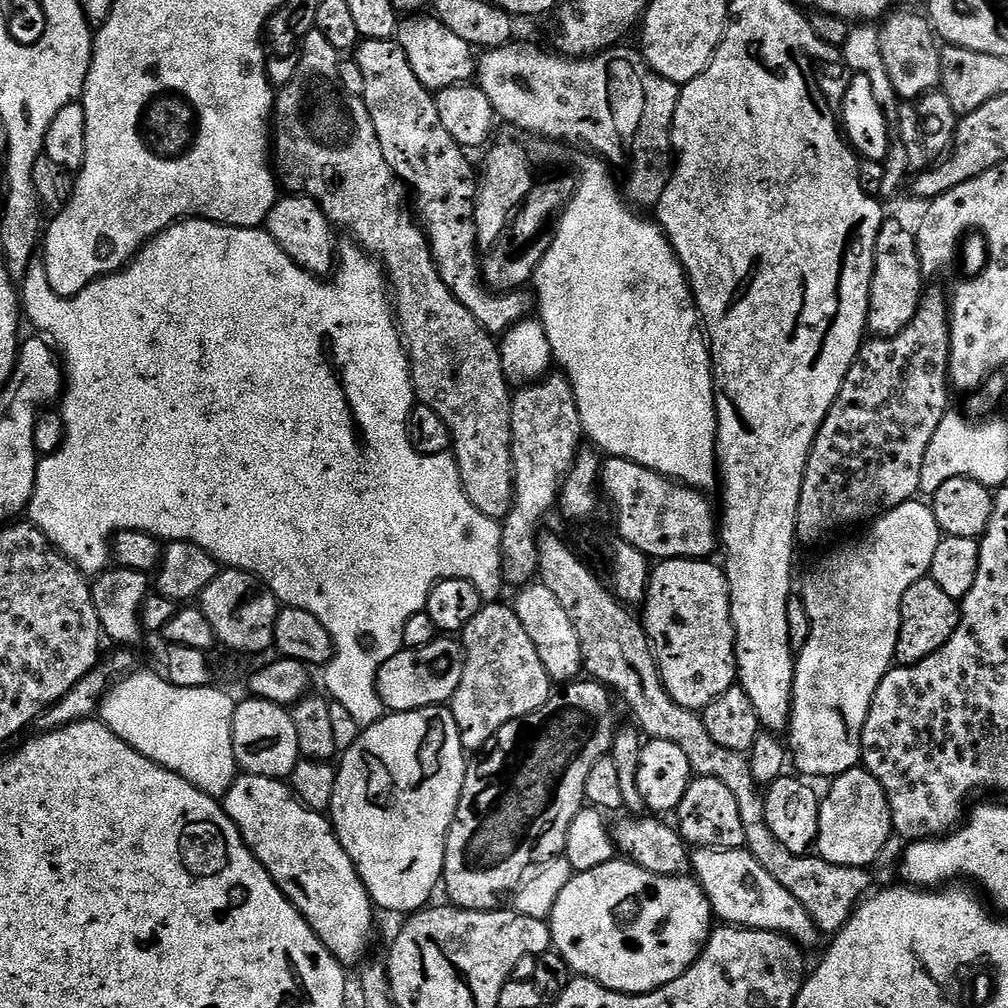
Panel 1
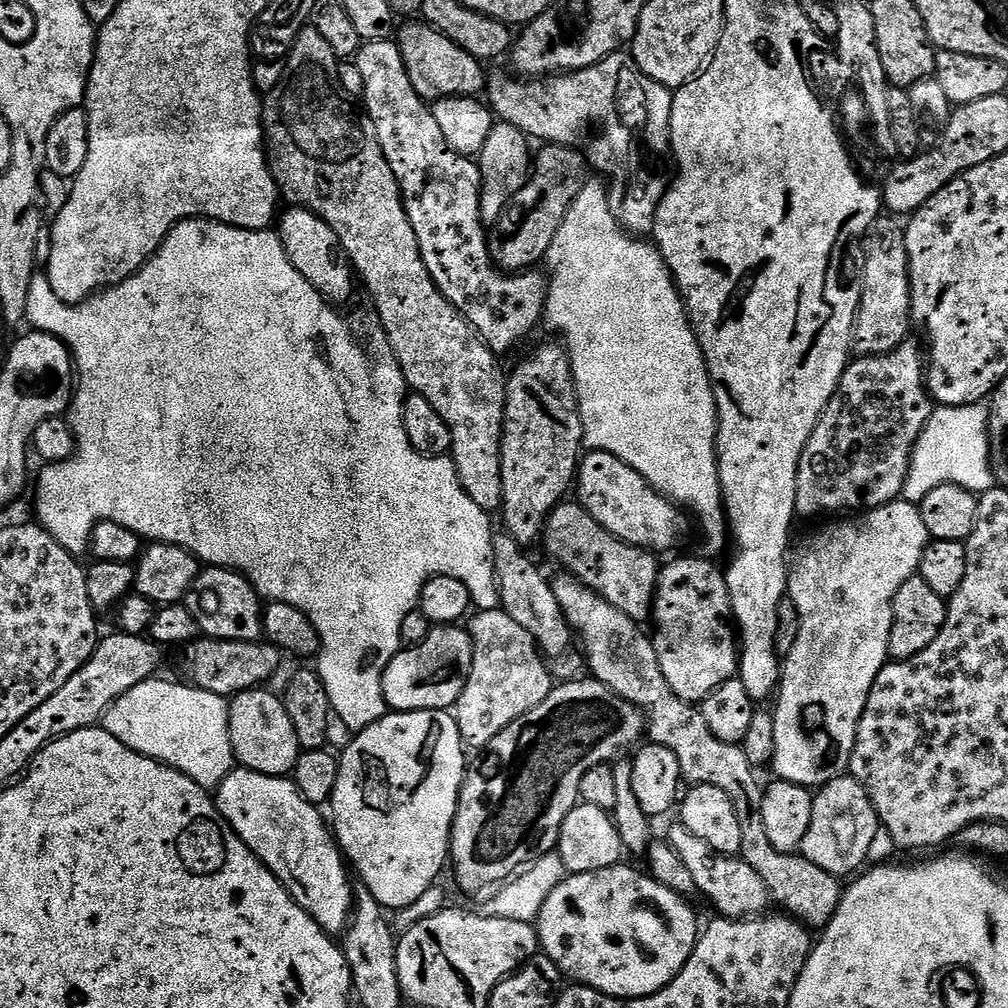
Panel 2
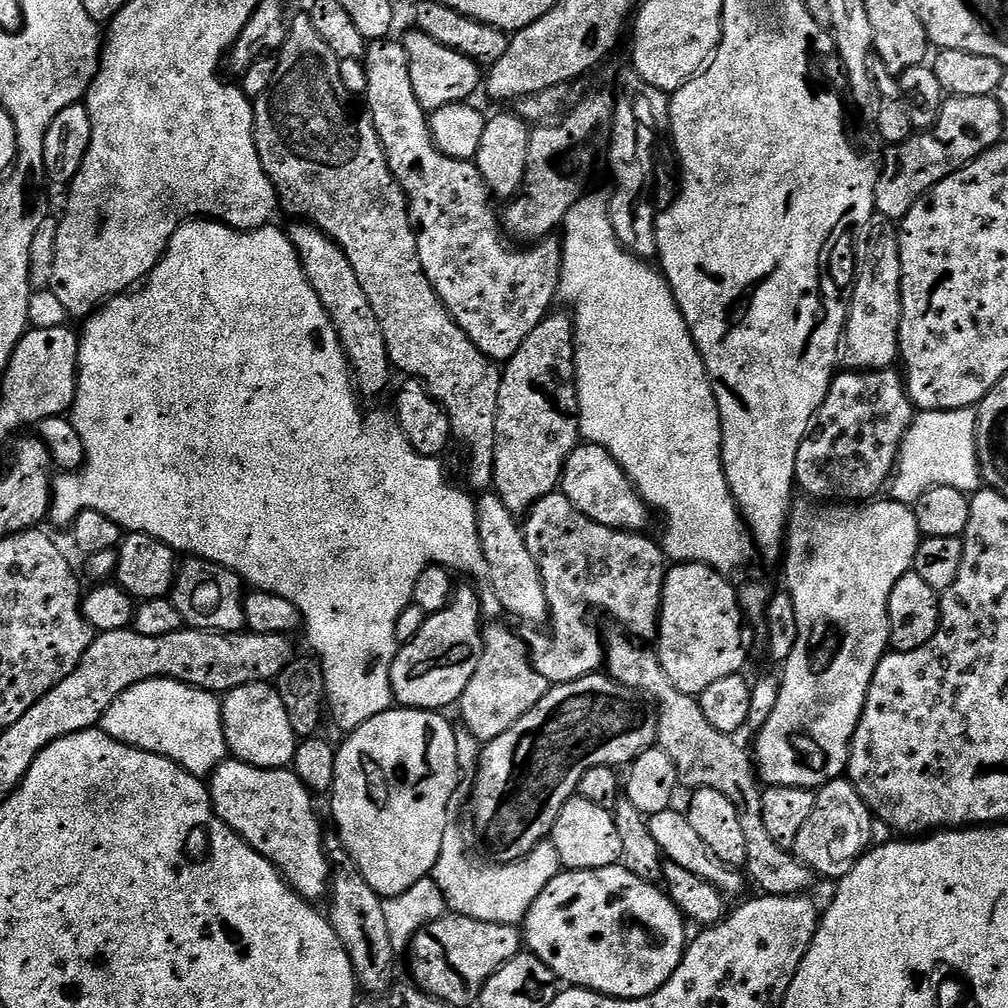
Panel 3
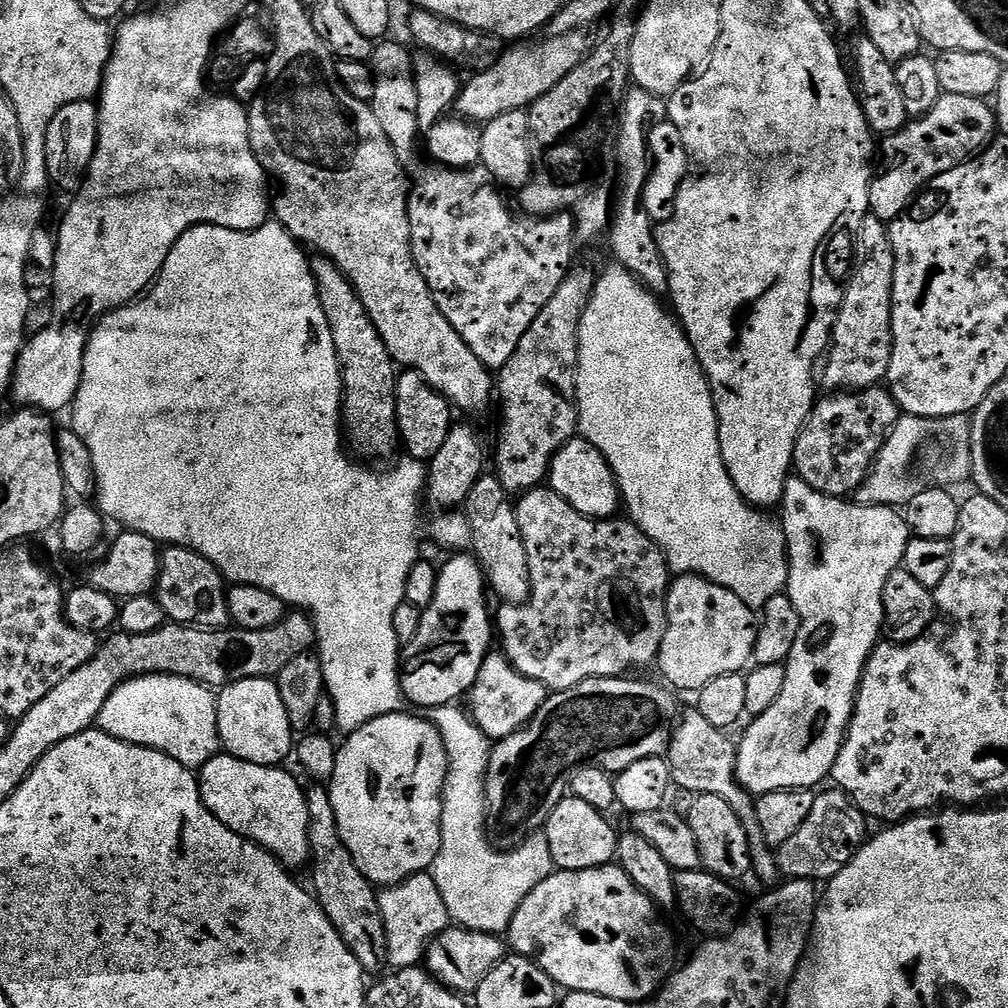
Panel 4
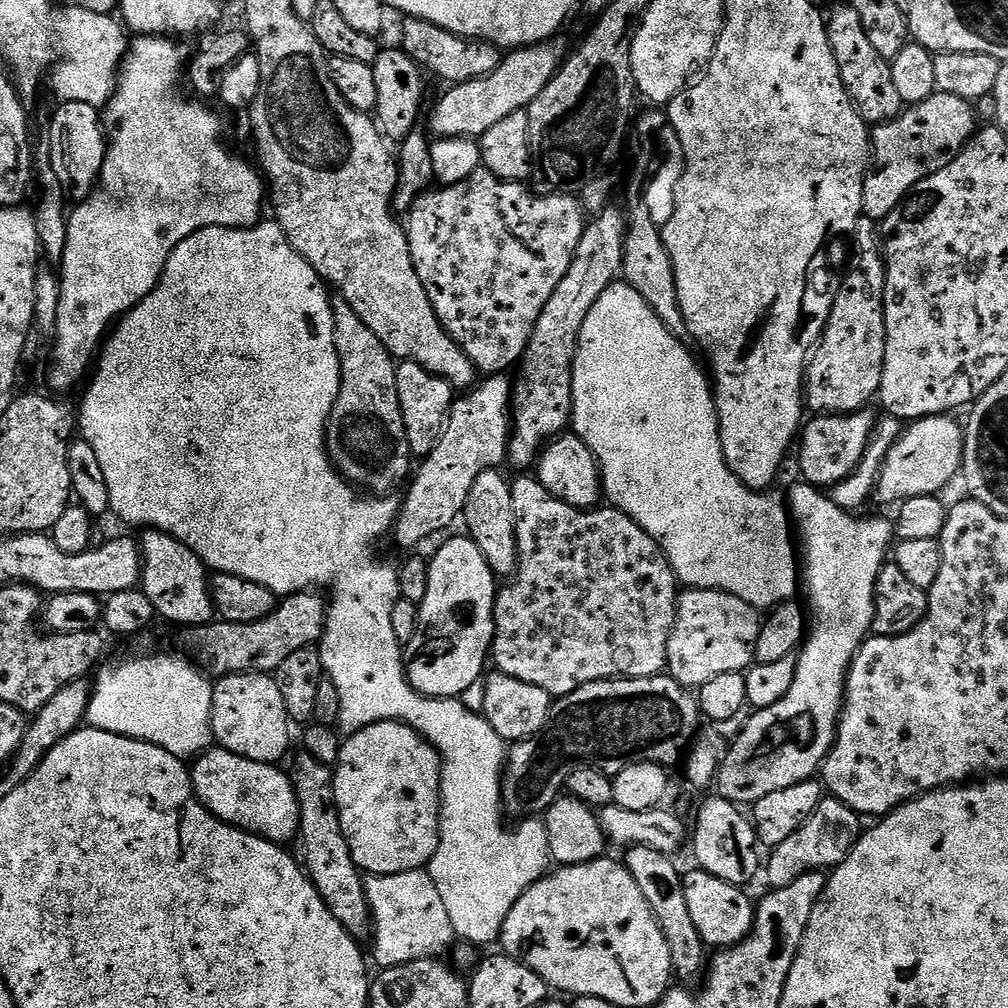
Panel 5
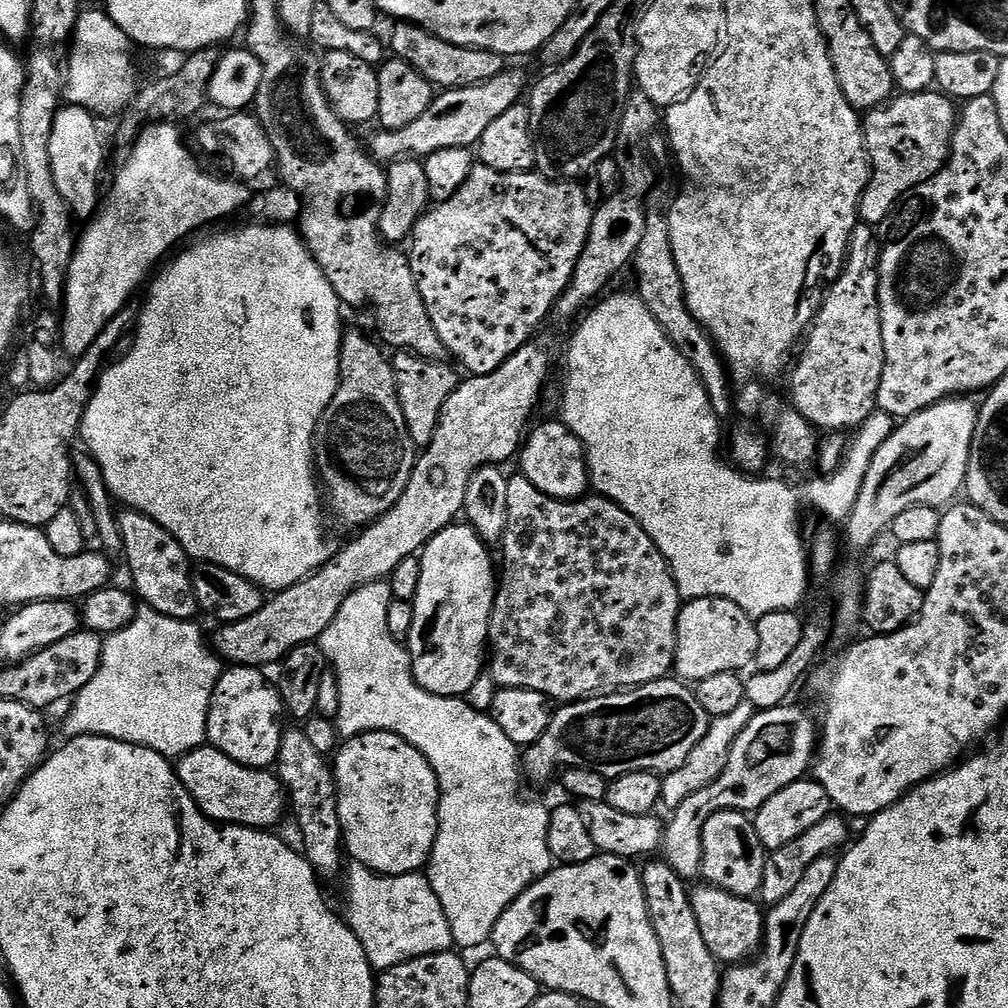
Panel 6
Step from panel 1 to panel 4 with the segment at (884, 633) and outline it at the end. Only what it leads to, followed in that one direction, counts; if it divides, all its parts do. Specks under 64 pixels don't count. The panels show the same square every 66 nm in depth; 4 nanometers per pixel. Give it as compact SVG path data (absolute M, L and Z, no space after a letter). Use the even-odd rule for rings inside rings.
M789 475L784 484L784 496L778 505L779 511L784 511L782 527L784 529L784 541L788 543L788 587L786 595L790 602L798 610L800 625L798 626L798 642L794 642L794 650L790 650L786 661L786 686L782 686L782 694L778 694L778 702L766 710L766 714L755 717L751 721L752 725L744 732L744 737L739 737L736 750L736 777L738 782L747 792L751 792L753 797L765 796L768 792L778 792L786 788L807 788L815 789L815 784L820 784L825 779L831 777L832 767L838 758L838 754L844 745L844 737L848 735L848 724L852 720L852 712L856 708L856 695L860 689L860 679L864 673L866 662L870 654L876 649L876 645L881 643L884 632L884 587L886 578L890 574L901 571L904 563L904 555L910 539L908 524L904 521L903 515L895 507L883 504L858 504L848 498L838 496L827 496L804 481L801 476Z

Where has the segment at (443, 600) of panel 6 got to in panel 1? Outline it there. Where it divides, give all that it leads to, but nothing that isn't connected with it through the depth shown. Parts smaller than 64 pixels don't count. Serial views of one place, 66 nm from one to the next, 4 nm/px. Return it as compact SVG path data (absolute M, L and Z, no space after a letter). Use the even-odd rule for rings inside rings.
M438 638L421 648L404 648L376 675L376 692L389 713L444 706L458 690L464 669L464 646L456 638Z

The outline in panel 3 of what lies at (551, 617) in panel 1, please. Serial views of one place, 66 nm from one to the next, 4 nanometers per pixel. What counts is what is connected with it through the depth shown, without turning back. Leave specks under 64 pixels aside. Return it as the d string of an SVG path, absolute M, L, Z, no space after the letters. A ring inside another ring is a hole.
M489 490L476 500L476 517L480 527L480 541L484 557L488 563L487 583L498 594L498 602L502 602L505 613L510 617L517 616L520 620L525 620L532 626L540 626L547 621L548 603L546 602L546 590L544 589L544 579L538 570L538 562L534 562L534 554L526 546L526 538L521 521L513 516L510 510L506 510L506 505L502 503L502 498L496 496L495 491Z

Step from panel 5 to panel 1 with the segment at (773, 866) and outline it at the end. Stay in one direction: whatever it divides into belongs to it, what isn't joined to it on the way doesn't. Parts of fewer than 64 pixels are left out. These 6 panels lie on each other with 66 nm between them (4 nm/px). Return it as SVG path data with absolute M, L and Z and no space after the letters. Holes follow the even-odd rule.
M857 766L846 770L841 776L835 777L831 781L832 784L828 788L828 793L823 793L820 802L820 817L818 818L818 838L816 839L815 851L821 856L826 862L830 862L834 866L850 866L851 868L868 868L872 866L872 863L880 856L880 851L888 844L888 839L893 839L894 833L892 830L892 815L890 814L890 806L888 805L888 799L886 794L882 790L882 786L878 782L878 778L874 778L869 774L866 769L862 766Z

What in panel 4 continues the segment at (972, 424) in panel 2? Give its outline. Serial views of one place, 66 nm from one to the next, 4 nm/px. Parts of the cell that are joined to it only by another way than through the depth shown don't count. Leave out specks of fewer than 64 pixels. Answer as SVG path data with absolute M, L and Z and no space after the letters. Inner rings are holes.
M901 415L892 427L892 431L880 453L876 456L876 463L868 473L860 489L855 492L854 500L858 504L883 504L885 506L907 506L910 498L918 494L922 487L914 477L908 476L912 468L912 459L916 451L923 444L931 442L935 436L940 436L940 444L944 453L940 461L933 466L936 475L935 483L940 486L953 486L967 481L972 474L972 421L968 416L947 416L941 420L927 420L921 416Z

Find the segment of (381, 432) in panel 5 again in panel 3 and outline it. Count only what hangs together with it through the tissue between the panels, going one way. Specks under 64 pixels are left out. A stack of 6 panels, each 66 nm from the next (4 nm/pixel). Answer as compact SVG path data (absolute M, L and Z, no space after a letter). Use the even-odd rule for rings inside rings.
M296 222L293 228L287 229L291 251L298 259L298 267L306 274L310 286L318 294L318 302L326 310L330 322L348 355L348 367L352 369L354 384L365 397L376 396L388 388L388 379L394 376L394 369L388 360L386 338L382 338L382 326L378 326L378 318L374 314L374 306L370 306L370 298L366 298L366 290L362 290L362 282L358 282L358 274L354 274L354 266L350 266L350 258L334 243L321 228L311 222Z

